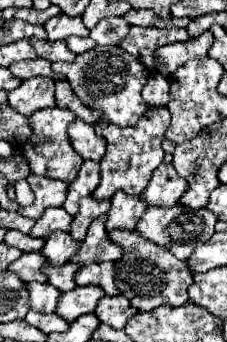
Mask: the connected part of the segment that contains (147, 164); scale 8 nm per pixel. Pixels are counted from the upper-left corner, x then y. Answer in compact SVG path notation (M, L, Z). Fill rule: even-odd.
M148 108L148 112L140 118L140 124L132 128L120 128L108 122L94 124L96 134L104 136L108 142L106 154L100 160L102 178L98 188L94 190L94 196L98 200L110 200L116 190L124 190L132 196L142 194L142 190L148 186L152 178L152 172L162 164L164 150L160 144L164 140L164 132L168 130L168 126L170 126L170 112L166 108Z

